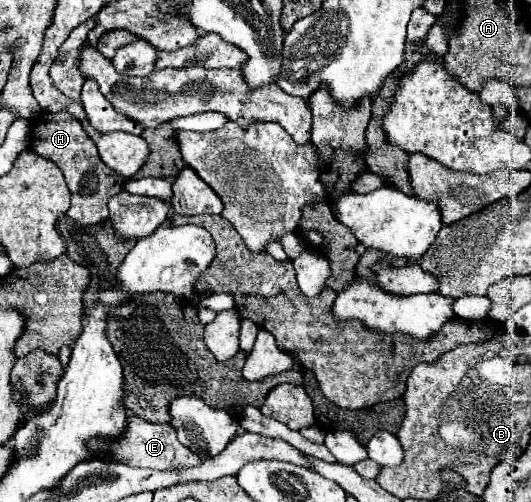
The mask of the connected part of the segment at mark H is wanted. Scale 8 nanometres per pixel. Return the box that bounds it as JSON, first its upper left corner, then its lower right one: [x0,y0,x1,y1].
[30,112,126,226]

